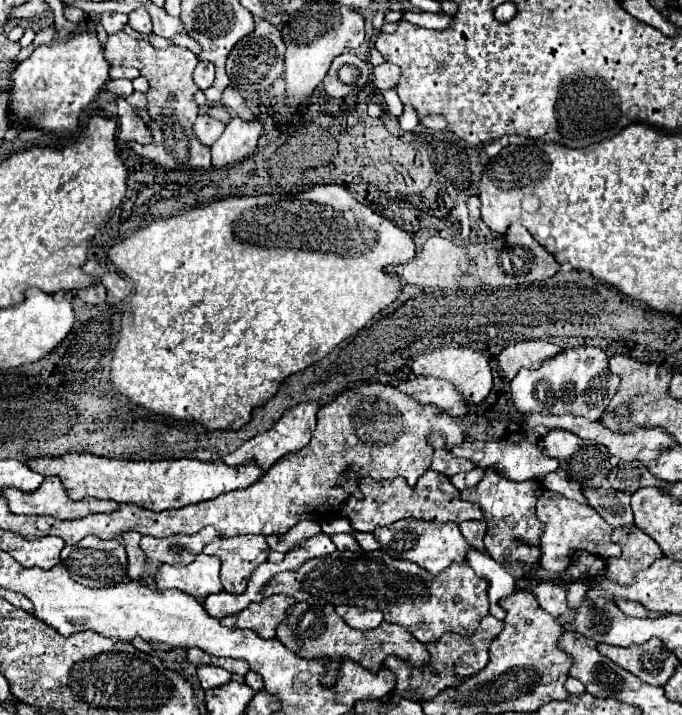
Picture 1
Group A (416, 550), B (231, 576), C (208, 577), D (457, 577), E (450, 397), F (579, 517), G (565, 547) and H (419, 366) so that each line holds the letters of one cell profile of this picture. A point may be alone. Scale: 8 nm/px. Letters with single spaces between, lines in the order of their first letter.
A
B
C
D
E
F G
H

